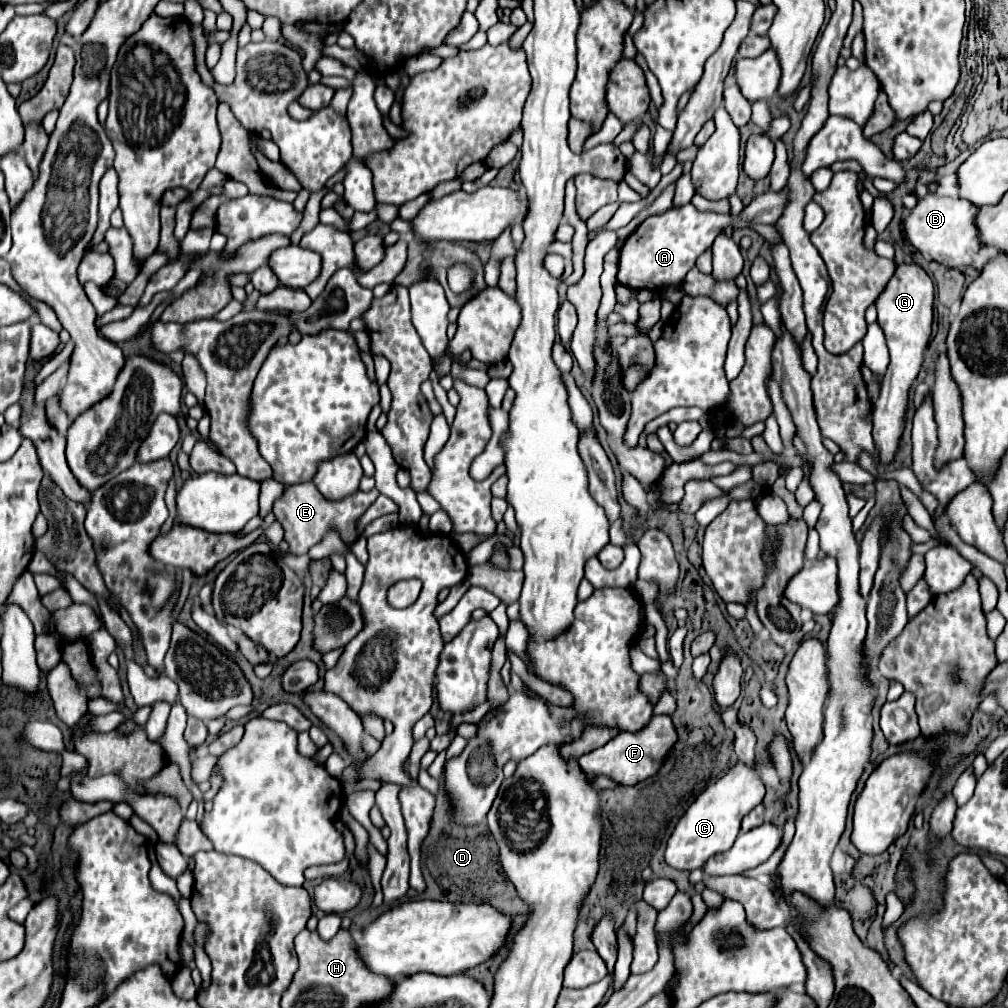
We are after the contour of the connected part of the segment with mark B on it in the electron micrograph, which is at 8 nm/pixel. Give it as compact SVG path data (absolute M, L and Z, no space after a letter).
M926 194L902 220L902 232L918 252L928 254L932 260L948 268L968 266L972 264L972 256L980 250L978 230L974 226L976 212L978 208L966 202L964 198L946 198L946 196Z

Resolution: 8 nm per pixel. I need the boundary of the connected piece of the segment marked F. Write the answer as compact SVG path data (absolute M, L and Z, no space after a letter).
M654 716L648 722L648 726L644 726L642 730L620 732L618 738L612 738L606 746L584 754L578 762L582 770L586 770L586 774L594 774L594 776L602 774L616 780L618 784L636 786L638 782L652 778L662 768L662 764L666 762L666 756L670 754L676 742L678 742L678 734L670 716Z

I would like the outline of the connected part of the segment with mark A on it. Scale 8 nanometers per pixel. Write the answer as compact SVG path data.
M784 188L780 194L776 194L776 192L770 190L770 192L762 194L762 196L756 196L737 216L733 214L716 214L716 212L700 212L700 210L696 210L692 204L686 204L686 206L682 206L682 208L670 208L668 212L664 212L664 214L660 214L660 216L650 216L650 218L646 218L646 220L636 228L636 232L630 234L630 238L626 240L626 244L624 244L622 250L620 250L618 280L620 280L624 286L628 286L628 288L638 288L638 290L648 288L648 290L652 290L652 292L654 292L654 290L660 292L660 290L664 290L664 288L670 286L670 284L680 284L680 282L684 282L688 270L694 268L696 258L698 258L700 254L704 254L708 248L712 248L716 236L718 236L720 232L724 232L728 226L732 229L739 229L754 226L754 224L774 224L774 222L778 220L778 216L782 216L782 206L786 206L786 194L788 194L788 190Z

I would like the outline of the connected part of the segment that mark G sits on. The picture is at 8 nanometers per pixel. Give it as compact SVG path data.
M900 264L890 278L886 290L880 294L876 308L878 308L878 322L886 334L888 348L890 348L890 364L882 380L882 394L878 402L872 406L874 414L874 446L880 456L880 464L892 464L900 438L904 432L904 414L908 408L908 392L912 382L916 380L920 366L922 366L922 354L928 346L932 322L934 322L934 282L932 278L918 266L918 264Z

